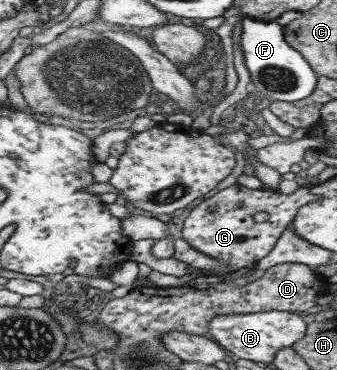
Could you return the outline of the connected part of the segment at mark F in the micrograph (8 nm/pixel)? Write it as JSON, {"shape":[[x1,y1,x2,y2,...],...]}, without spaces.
{"shape":[[243,17,239,34,239,50,250,75,250,85,267,101,299,102,311,95,318,75,309,67,303,56,285,43,280,25,275,20,264,21]]}

